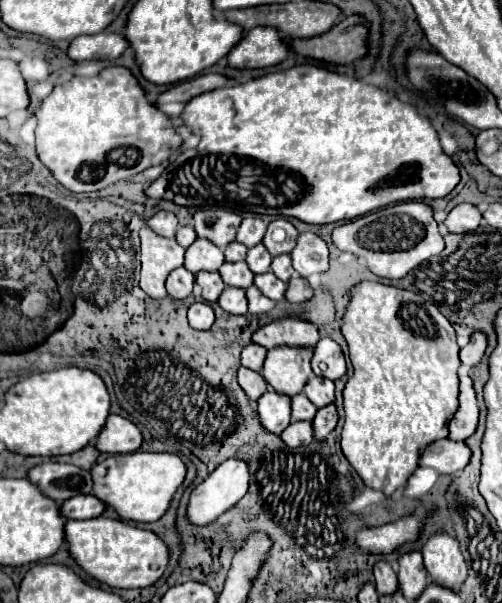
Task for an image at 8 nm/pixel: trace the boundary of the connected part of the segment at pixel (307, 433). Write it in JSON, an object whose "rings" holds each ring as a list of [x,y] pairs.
{"rings":[[[294,421],[282,431],[280,437],[288,447],[308,445],[314,439],[312,437],[312,421]]]}

